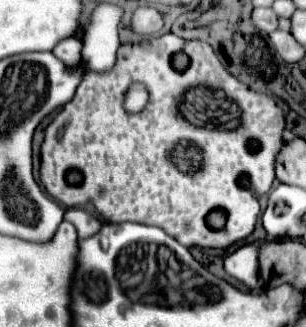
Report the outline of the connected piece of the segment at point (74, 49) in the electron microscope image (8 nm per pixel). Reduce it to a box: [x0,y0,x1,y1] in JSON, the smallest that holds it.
[53,36,81,66]

